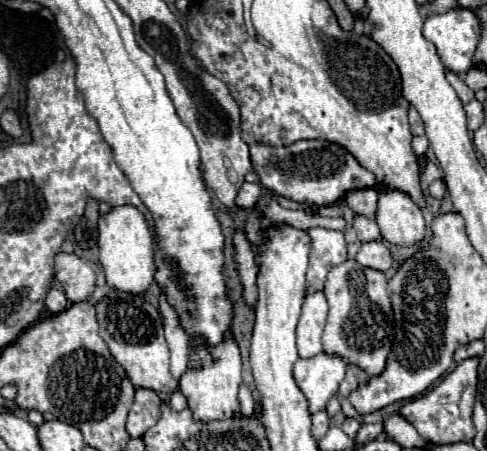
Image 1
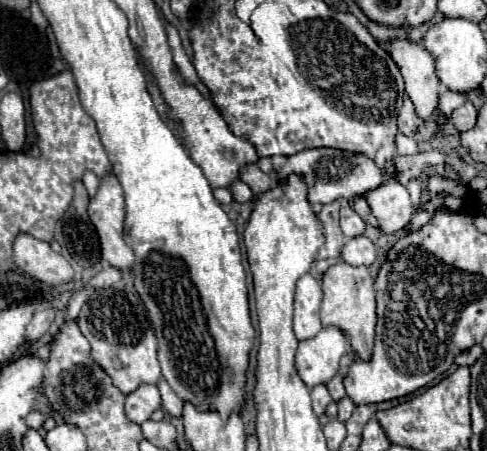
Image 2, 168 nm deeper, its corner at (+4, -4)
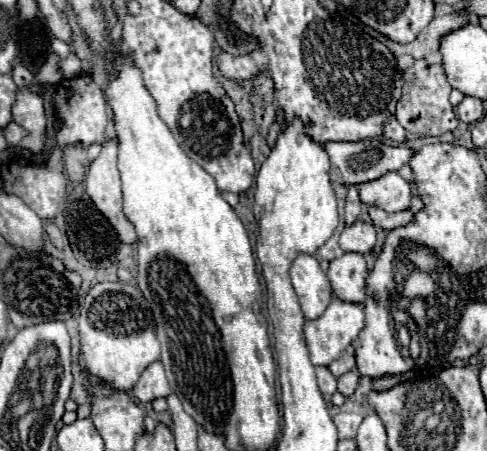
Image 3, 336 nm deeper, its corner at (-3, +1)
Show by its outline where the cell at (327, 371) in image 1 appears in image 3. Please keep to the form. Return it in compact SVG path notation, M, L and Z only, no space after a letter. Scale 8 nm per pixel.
M332 299L326 313L314 321L306 321L304 335L314 365L328 367L358 337L364 327L364 307Z

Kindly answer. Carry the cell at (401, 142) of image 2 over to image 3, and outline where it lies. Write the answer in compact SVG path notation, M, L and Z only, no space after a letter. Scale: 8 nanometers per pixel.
M390 121L386 127L384 127L384 135L388 139L392 139L394 143L404 143L406 141L406 131L404 127L398 123L398 121Z

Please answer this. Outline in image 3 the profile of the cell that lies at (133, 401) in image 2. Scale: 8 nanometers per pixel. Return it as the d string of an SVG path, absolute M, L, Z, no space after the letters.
M160 361L152 363L140 377L140 381L134 385L132 389L134 397L140 401L140 403L152 403L154 399L158 397L168 397L172 393L170 385L168 385L168 379L166 379L166 373L164 373L164 367Z

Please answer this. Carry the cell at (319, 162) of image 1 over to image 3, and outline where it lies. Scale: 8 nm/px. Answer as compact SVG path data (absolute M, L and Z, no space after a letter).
M378 139L370 141L356 141L356 143L324 143L324 151L330 157L330 181L340 185L360 185L374 181L376 177L382 177L384 173L398 171L404 163L410 161L412 149L406 147L392 147L384 145Z

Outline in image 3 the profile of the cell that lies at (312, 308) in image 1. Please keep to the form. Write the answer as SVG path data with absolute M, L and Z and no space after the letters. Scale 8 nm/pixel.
M298 255L290 269L292 285L306 319L316 319L332 301L332 287L326 273L312 255Z

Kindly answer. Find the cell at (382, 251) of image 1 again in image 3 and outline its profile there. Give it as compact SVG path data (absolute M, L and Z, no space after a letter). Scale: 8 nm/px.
M356 221L354 225L348 225L342 235L340 235L340 247L344 251L354 251L354 253L370 253L376 245L376 231L372 223Z

